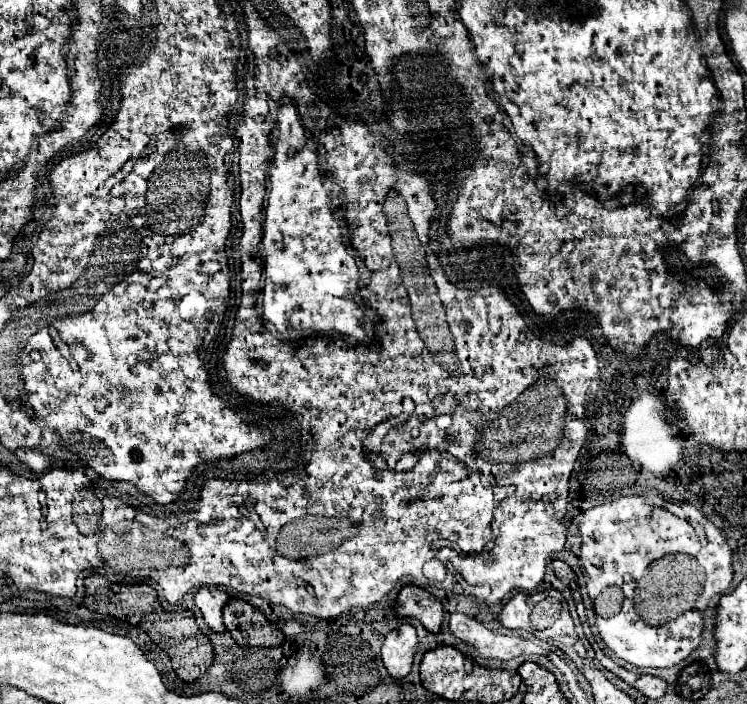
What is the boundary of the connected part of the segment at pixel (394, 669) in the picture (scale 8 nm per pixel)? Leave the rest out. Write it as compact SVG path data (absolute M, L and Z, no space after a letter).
M403 623L399 629L391 631L385 637L381 649L383 665L395 679L403 679L411 671L415 653L417 653L417 633L409 623Z

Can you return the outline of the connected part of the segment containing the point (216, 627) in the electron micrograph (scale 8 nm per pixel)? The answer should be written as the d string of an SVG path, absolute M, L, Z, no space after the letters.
M215 587L201 589L195 595L195 605L201 611L207 627L213 633L225 633L225 625L223 625L223 619L221 619L221 611L223 611L223 607L225 607L227 601L229 601L229 595L225 591L215 589Z

